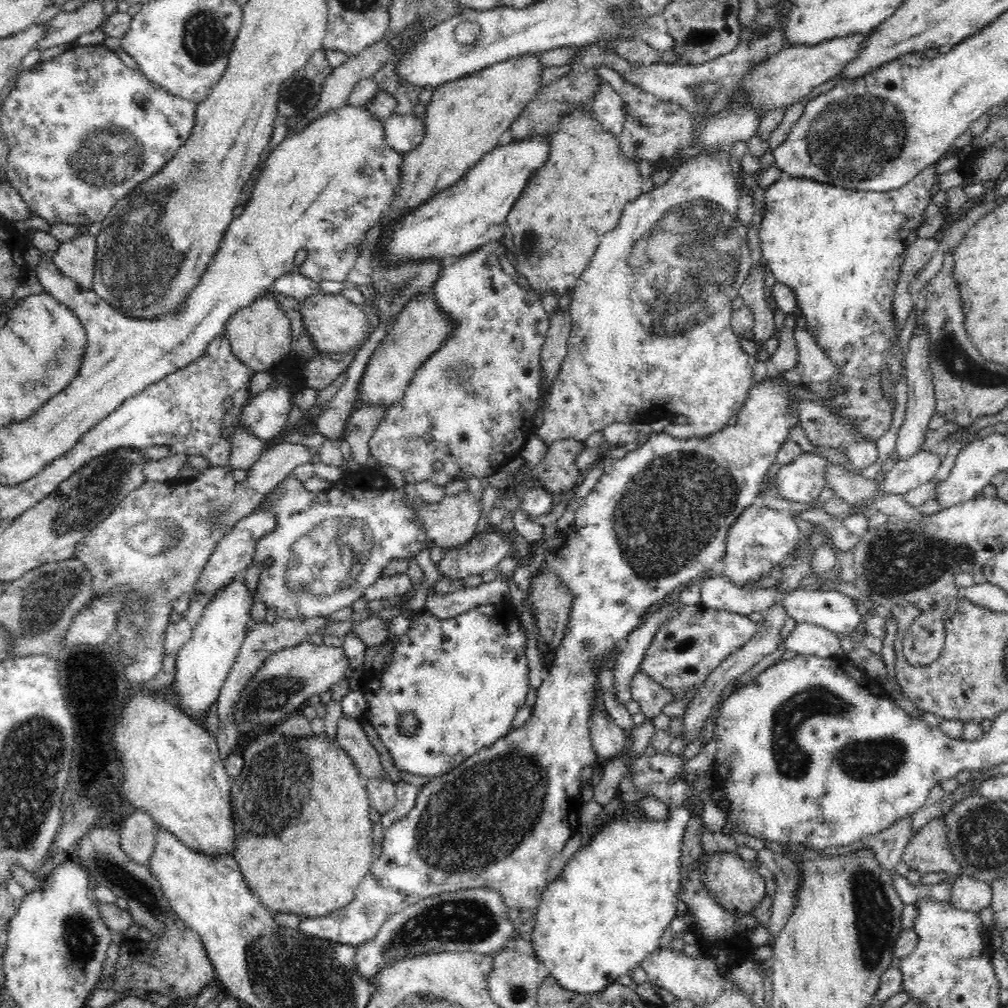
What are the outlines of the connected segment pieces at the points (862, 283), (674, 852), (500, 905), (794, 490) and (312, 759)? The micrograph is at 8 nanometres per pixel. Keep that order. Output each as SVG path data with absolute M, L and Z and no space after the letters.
M934 165L926 167L920 174L917 174L908 184L900 188L889 190L886 192L870 192L868 190L856 190L842 188L841 186L827 185L823 182L812 181L805 178L789 178L782 176L779 180L768 186L765 190L765 202L763 218L760 224L760 248L762 252L762 261L772 272L771 275L775 280L782 284L787 284L793 291L797 302L797 314L800 316L800 323L807 331L813 335L815 341L822 347L822 350L830 357L830 360L839 366L839 373L836 376L835 384L842 386L845 392L842 392L837 397L829 396L827 399L821 400L821 405L831 406L830 410L834 410L833 414L839 418L847 418L851 420L851 424L860 431L860 435L868 441L876 443L887 430L892 426L892 414L894 414L894 405L884 397L882 389L880 389L880 380L882 380L882 372L887 370L891 376L891 382L894 385L900 380L899 376L904 376L906 369L904 369L904 352L902 348L896 344L890 343L890 338L896 334L896 319L894 319L894 311L892 311L892 302L894 302L894 290L900 278L900 266L903 266L905 261L904 250L907 249L906 238L908 234L914 229L918 229L922 223L922 214L928 204L932 202L932 186L937 184L937 174L935 173Z
M678 806L675 809L669 809L670 814L666 820L656 820L655 818L641 818L636 816L619 817L615 821L604 824L589 836L582 844L580 849L574 853L568 864L564 867L562 873L552 882L547 884L546 890L542 892L542 898L537 906L534 915L534 928L532 929L532 947L536 951L536 958L541 964L543 970L547 970L554 977L554 981L562 986L562 989L570 990L570 993L593 994L605 990L610 984L615 983L617 978L624 976L640 966L659 948L660 938L669 928L670 923L676 918L677 902L680 892L680 856L682 853L682 836L686 830L686 824L690 820L691 812L685 806Z
M494 887L458 889L432 895L386 920L375 938L357 948L354 964L358 973L372 984L388 964L399 959L461 951L495 955L508 947L517 933L517 923L508 919L509 910L504 897Z
M804 453L798 456L794 462L782 465L776 477L772 480L767 479L766 483L774 482L778 486L778 493L783 500L792 503L812 503L817 501L821 491L826 488L825 479L828 468L830 468L830 461L827 458L813 455L813 453Z
M277 730L256 737L254 741L250 742L244 748L243 757L244 768L241 774L235 779L231 779L231 816L233 817L236 828L233 855L240 865L248 888L260 898L262 905L266 906L266 910L272 912L272 914L286 912L286 914L297 915L302 919L308 919L324 917L334 912L335 909L345 908L350 904L352 898L354 898L355 890L358 888L360 882L362 882L362 879L367 877L370 867L376 860L372 853L372 848L374 848L372 826L374 826L374 823L370 820L371 804L369 794L367 793L367 785L360 776L352 758L337 743L336 738L328 737L325 732L321 735L310 734L310 736L302 738L301 736L280 734Z

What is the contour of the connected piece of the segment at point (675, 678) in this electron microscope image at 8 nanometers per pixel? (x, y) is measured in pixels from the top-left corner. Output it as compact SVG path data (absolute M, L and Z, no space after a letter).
M702 604L685 605L678 616L670 618L658 630L646 650L640 670L662 687L672 690L674 700L680 700L692 688L698 690L708 675L727 656L753 638L760 628L762 622L754 622L748 615L706 608Z

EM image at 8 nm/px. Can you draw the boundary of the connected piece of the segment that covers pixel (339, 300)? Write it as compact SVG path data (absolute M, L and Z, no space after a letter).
M316 293L301 302L299 311L314 346L321 353L340 352L346 356L352 355L367 341L372 332L373 326L369 324L362 307L348 301L340 293Z

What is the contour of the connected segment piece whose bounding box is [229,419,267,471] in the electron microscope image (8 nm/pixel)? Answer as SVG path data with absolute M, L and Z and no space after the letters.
M237 419L233 422L234 434L231 440L231 458L229 466L232 470L243 469L248 471L263 454L267 443L260 441L248 431L244 431L237 424Z

